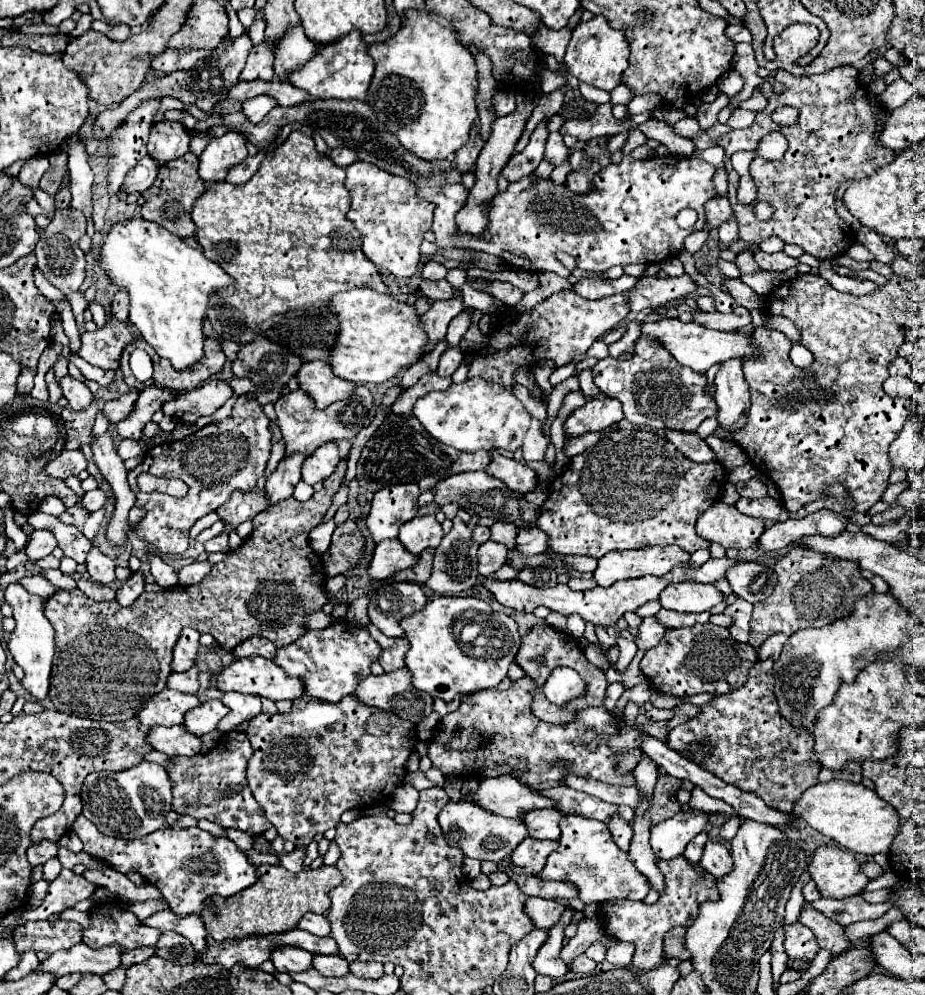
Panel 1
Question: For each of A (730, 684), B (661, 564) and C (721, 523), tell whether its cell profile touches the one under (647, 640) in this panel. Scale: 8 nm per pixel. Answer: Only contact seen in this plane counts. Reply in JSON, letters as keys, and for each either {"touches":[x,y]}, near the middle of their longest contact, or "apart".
{"A":{"touches":[658,642]},"B":"apart","C":"apart"}

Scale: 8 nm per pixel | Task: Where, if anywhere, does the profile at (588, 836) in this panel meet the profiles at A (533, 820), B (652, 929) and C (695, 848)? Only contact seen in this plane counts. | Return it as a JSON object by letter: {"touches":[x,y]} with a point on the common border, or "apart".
{"A":{"touches":[559,827]},"B":{"touches":[621,899]},"C":"apart"}

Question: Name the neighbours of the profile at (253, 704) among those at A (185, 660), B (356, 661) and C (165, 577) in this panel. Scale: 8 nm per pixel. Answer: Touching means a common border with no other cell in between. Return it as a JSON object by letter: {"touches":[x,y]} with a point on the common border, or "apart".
{"A":"apart","B":"apart","C":"apart"}

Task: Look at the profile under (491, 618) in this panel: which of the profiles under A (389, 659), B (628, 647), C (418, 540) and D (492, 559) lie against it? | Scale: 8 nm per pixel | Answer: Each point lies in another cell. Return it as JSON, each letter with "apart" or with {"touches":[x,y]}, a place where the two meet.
{"A":{"touches":[407,649]},"B":"apart","C":"apart","D":"apart"}

